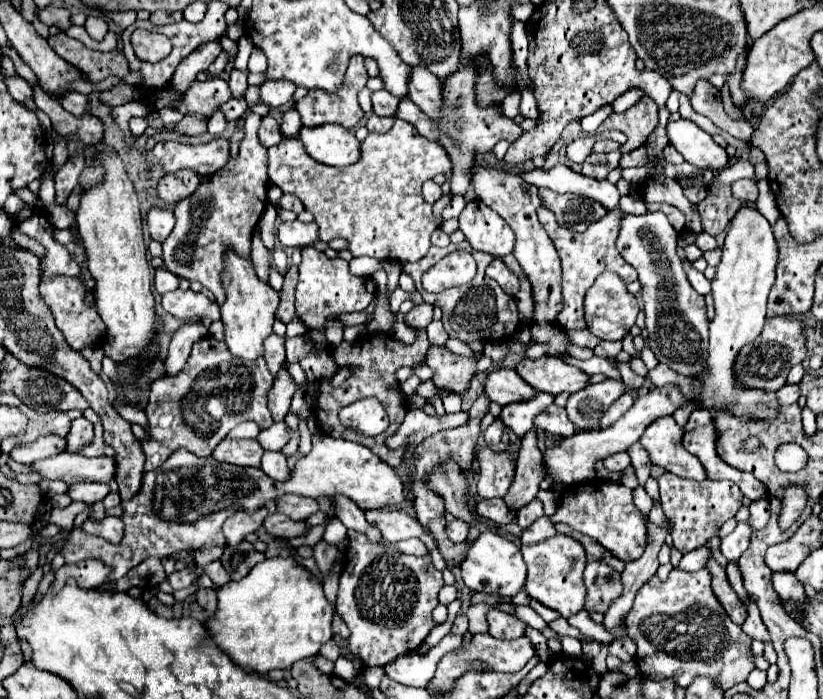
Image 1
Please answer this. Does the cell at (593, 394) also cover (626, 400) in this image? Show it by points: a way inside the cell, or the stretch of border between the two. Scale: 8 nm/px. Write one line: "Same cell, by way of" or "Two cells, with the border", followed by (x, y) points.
Two cells, with the border (600, 427), (600, 421), (602, 420), (602, 417), (605, 416), (605, 412), (607, 412), (607, 410), (626, 392)

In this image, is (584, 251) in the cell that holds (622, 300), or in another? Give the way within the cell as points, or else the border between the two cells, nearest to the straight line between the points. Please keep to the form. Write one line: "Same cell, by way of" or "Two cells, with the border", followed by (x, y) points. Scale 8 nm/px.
Two cells, with the border (587, 328), (583, 302), (588, 289), (592, 287), (594, 281), (603, 272), (614, 272), (627, 284)

